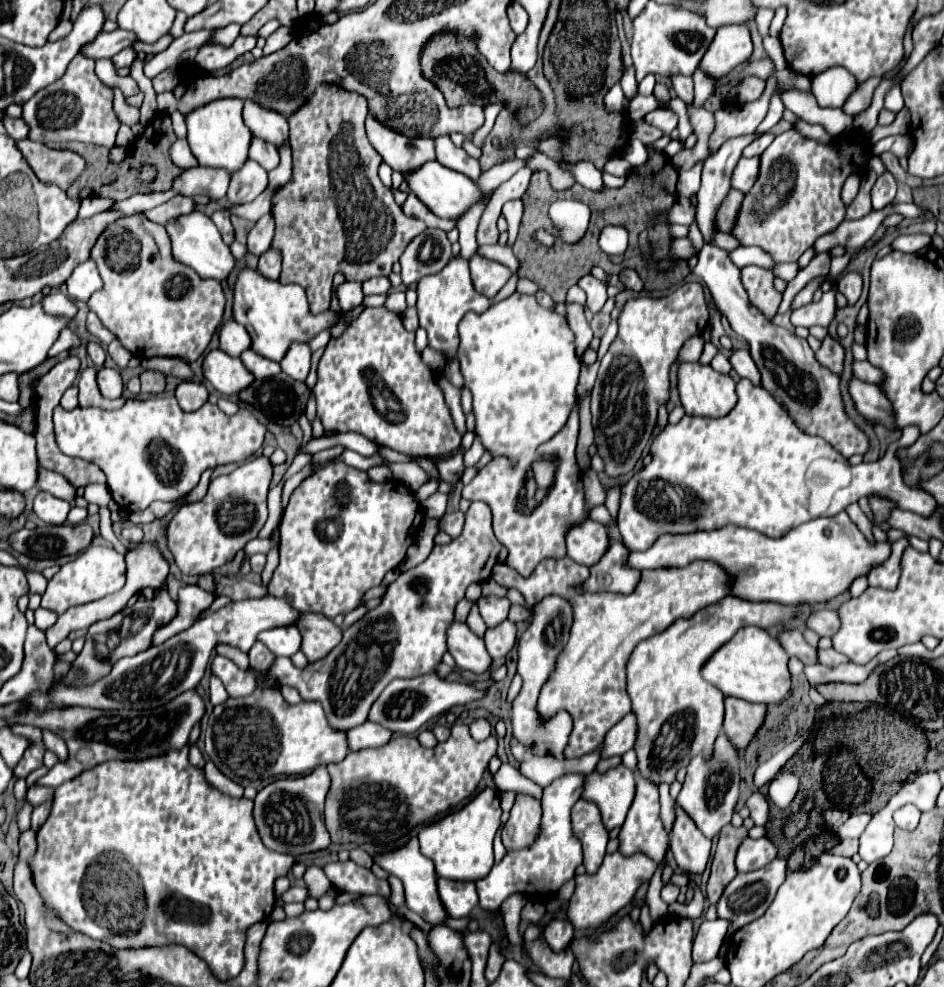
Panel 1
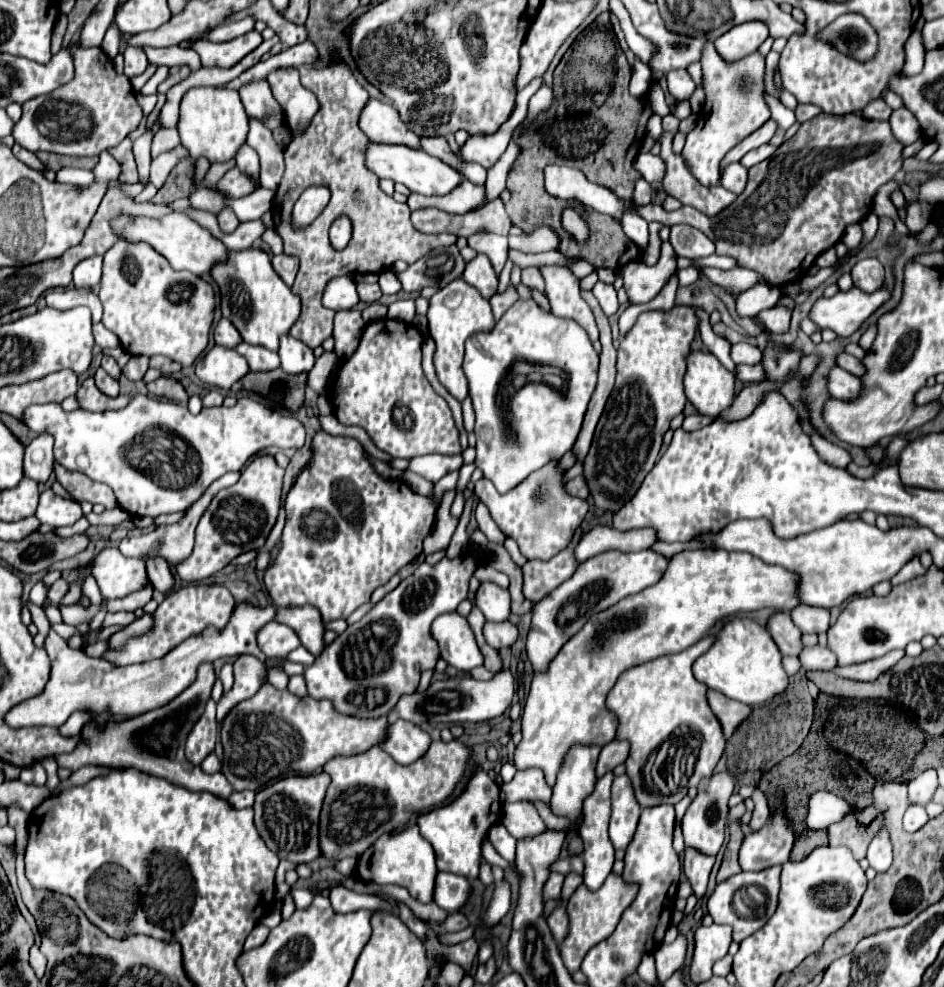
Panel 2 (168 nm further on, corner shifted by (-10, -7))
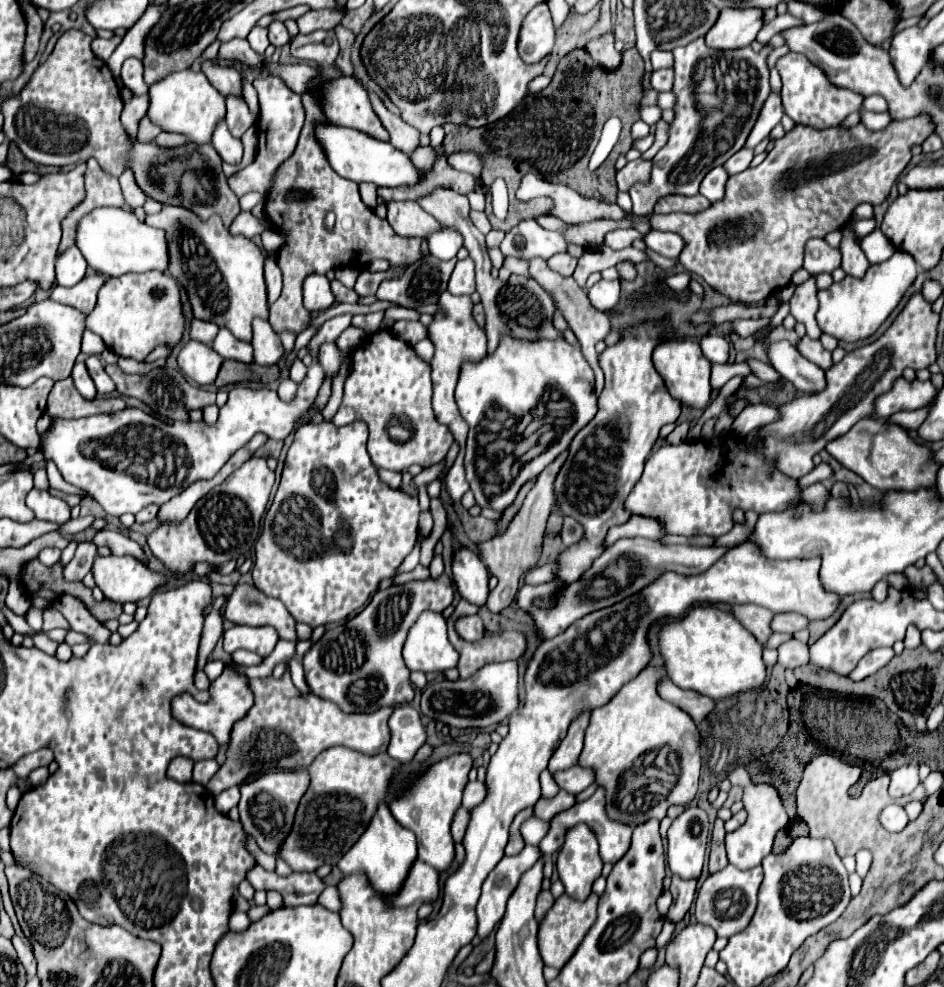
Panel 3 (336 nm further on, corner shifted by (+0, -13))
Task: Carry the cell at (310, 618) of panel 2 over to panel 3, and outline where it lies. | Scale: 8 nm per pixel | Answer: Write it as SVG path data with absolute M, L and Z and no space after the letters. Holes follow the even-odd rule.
M236 584L228 596L224 618L232 624L272 626L280 638L296 642L296 620L276 598L264 596L254 584Z

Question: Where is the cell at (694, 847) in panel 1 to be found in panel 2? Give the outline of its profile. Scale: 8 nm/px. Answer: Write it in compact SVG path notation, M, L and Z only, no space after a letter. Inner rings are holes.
M686 848L686 858L684 858L684 874L688 876L692 888L694 888L694 894L700 898L704 896L706 892L706 886L708 886L708 876L710 876L710 870L714 866L714 856L708 856L708 854L698 854L698 850L690 850Z

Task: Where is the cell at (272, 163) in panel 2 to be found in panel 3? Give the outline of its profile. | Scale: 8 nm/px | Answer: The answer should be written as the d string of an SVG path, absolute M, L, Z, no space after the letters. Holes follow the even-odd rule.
M226 96L226 124L232 136L242 138L242 134L254 126L256 116L250 112L244 98L238 96Z

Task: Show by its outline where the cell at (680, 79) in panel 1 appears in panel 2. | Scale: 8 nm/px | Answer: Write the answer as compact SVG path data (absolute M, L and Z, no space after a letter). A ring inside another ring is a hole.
M672 70L666 76L666 80L668 80L668 92L676 100L688 100L696 90L696 84L694 84L694 80L690 78L690 74L686 70Z

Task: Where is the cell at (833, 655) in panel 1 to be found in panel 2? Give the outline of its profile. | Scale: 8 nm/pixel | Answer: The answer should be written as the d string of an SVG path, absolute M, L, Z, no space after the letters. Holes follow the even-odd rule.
M822 646L804 648L800 654L800 662L804 670L834 670L838 660L834 658L834 652Z

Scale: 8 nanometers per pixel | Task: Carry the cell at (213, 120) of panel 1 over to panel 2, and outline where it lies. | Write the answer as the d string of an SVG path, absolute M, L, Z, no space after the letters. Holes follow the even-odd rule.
M210 86L192 88L186 92L180 104L180 124L178 132L182 146L190 152L192 158L206 158L210 164L228 162L236 158L242 144L246 144L248 134L248 116L244 112L238 92Z

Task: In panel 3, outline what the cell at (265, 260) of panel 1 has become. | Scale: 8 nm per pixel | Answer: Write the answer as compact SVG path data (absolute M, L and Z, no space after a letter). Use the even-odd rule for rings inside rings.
M266 260L264 264L264 276L266 276L266 292L268 292L268 304L276 302L278 296L280 296L280 290L282 290L282 274L280 274L280 268L274 260Z

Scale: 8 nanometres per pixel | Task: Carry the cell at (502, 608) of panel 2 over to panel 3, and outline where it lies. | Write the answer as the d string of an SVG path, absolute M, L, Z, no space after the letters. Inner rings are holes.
M466 546L452 552L452 578L462 598L476 606L484 606L488 598L488 572L480 558Z

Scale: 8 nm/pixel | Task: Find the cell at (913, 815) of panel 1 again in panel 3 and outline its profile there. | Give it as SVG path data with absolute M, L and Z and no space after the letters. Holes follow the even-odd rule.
M890 804L880 812L880 822L888 832L900 832L908 824L908 816L902 806Z

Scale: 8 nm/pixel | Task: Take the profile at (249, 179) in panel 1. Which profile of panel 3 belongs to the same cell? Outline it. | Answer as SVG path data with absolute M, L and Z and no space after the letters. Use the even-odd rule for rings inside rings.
M224 120L220 124L216 124L216 132L212 136L212 146L216 148L220 158L228 164L238 164L242 160L242 142L228 132Z

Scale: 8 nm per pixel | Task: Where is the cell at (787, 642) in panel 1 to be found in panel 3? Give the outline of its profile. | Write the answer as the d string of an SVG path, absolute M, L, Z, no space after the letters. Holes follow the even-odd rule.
M734 604L732 614L752 636L758 638L760 644L764 644L772 634L770 630L772 612L768 612L766 608L760 608L756 604Z

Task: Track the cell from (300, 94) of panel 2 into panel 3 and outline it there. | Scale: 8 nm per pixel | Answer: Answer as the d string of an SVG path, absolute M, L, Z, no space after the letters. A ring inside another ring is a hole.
M264 76L256 78L254 88L258 92L258 104L260 104L260 116L258 116L258 154L250 166L236 172L228 178L228 186L236 192L236 196L242 196L246 192L260 192L266 196L270 188L274 186L274 174L280 168L284 160L288 160L294 152L294 146L298 142L300 130L304 126L304 108L298 94L294 94L278 76Z

